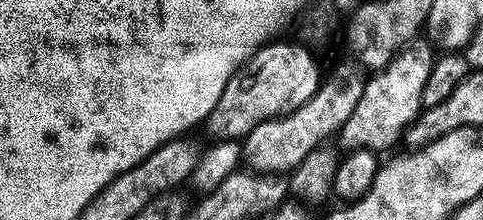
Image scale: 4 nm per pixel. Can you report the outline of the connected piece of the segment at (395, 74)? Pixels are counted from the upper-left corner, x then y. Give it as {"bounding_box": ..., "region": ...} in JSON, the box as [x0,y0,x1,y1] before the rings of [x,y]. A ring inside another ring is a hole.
{"bounding_box":[339,40,435,152],"region":[[[414,40],[404,46],[398,54],[381,70],[376,71],[366,81],[363,96],[359,96],[359,104],[355,104],[355,112],[341,125],[339,139],[345,148],[358,148],[382,152],[393,141],[400,139],[405,127],[414,122],[423,107],[423,84],[427,84],[427,76],[431,76],[431,68],[435,61],[434,47],[428,41]]]}

